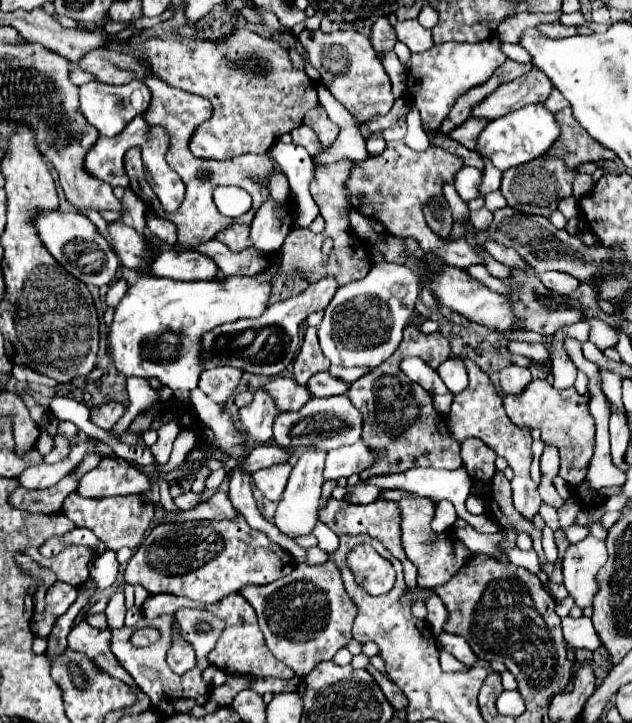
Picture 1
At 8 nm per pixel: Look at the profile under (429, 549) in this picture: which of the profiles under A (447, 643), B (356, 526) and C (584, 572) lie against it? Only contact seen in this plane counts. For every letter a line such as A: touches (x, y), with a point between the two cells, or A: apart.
A: apart
B: touches (400, 536)
C: apart

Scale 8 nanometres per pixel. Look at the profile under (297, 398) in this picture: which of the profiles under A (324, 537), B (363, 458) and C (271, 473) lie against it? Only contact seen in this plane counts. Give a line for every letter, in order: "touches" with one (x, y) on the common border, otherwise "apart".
A: apart
B: apart
C: apart

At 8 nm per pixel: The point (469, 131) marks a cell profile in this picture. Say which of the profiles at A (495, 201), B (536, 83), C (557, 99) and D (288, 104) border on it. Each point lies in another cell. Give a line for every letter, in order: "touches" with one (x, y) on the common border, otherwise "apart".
A: apart
B: touches (479, 119)
C: apart
D: apart

